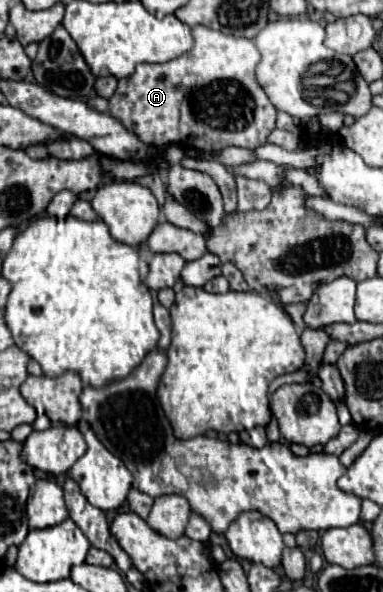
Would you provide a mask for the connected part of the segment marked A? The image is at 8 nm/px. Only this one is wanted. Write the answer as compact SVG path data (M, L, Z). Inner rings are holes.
M205 25L193 27L195 47L185 55L167 63L141 63L135 73L119 79L119 87L109 99L109 115L125 125L127 131L135 133L147 145L177 143L185 149L215 151L229 145L255 149L267 143L269 133L275 129L277 109L267 99L265 91L255 79L255 67L261 59L259 49L251 39L231 37Z

